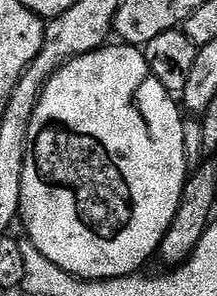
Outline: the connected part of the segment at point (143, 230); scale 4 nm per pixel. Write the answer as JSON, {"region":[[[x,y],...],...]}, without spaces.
{"region":[[[121,42],[111,43],[109,46],[97,48],[95,52],[89,52],[83,56],[77,56],[74,60],[67,60],[63,68],[58,68],[56,74],[52,74],[52,78],[44,86],[44,90],[38,96],[38,105],[36,106],[36,114],[32,114],[32,126],[28,126],[28,138],[30,139],[30,149],[26,155],[26,165],[24,166],[24,186],[20,190],[20,213],[21,223],[26,223],[26,232],[29,243],[36,246],[36,250],[40,250],[40,254],[44,254],[44,258],[48,258],[48,262],[56,262],[56,266],[60,266],[60,270],[64,270],[69,276],[73,276],[76,280],[115,280],[121,276],[133,276],[141,273],[142,268],[150,259],[155,259],[158,247],[162,245],[164,234],[168,234],[168,230],[172,226],[172,218],[176,218],[176,210],[182,201],[182,191],[186,185],[188,169],[186,166],[186,155],[184,154],[184,119],[183,109],[180,107],[179,101],[168,90],[164,90],[164,86],[160,86],[160,82],[156,82],[156,78],[150,72],[150,67],[146,61],[145,55],[137,47]]]}

